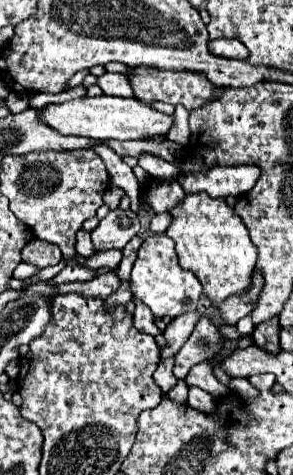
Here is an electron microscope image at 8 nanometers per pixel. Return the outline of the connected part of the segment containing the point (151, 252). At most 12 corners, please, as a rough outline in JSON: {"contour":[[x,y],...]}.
{"contour":[[174,241],[138,249],[132,293],[156,317],[194,311],[202,285]]}

